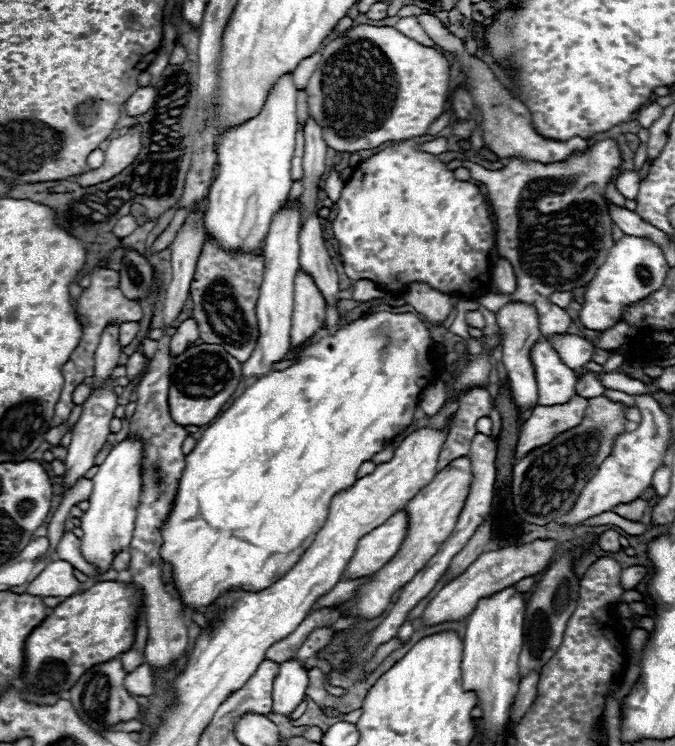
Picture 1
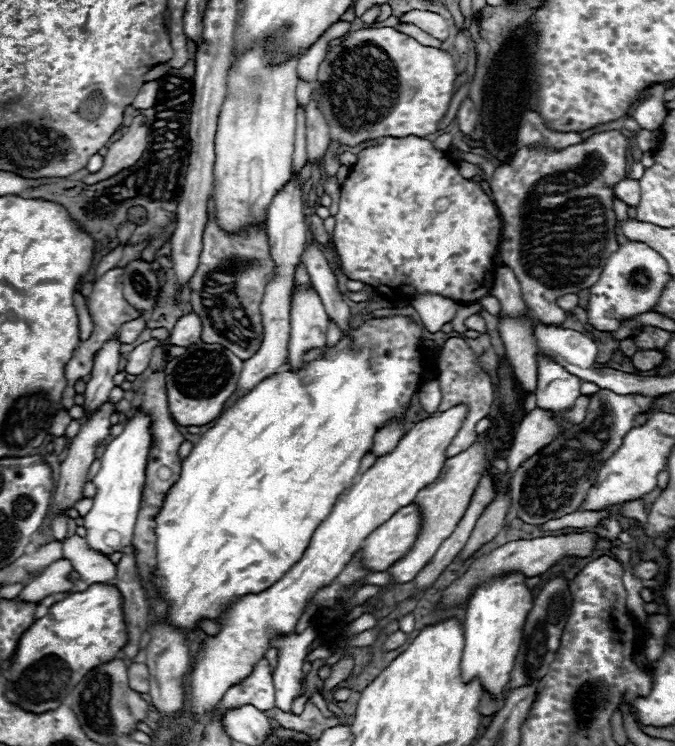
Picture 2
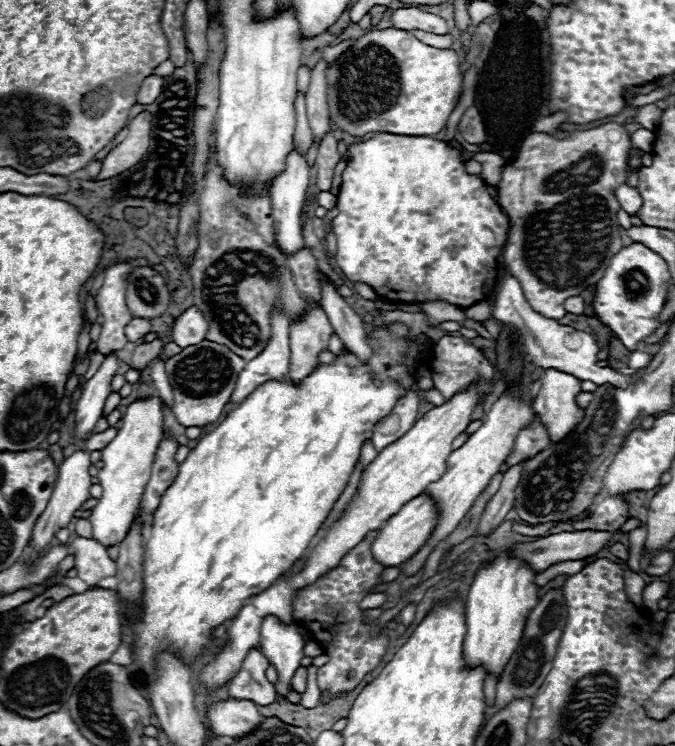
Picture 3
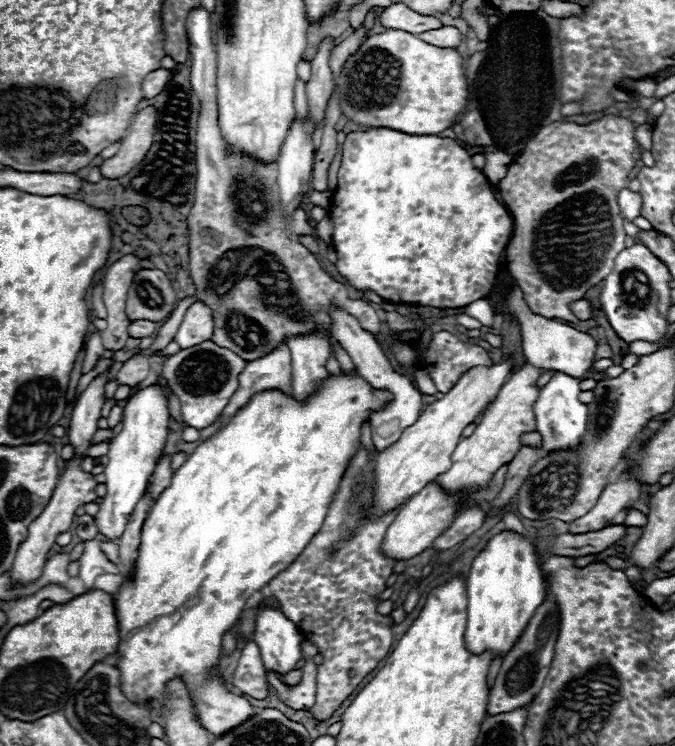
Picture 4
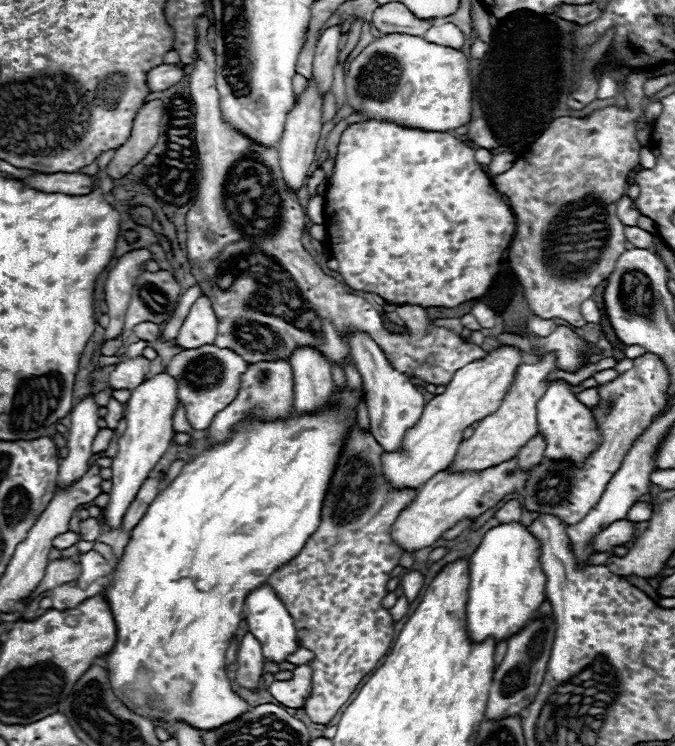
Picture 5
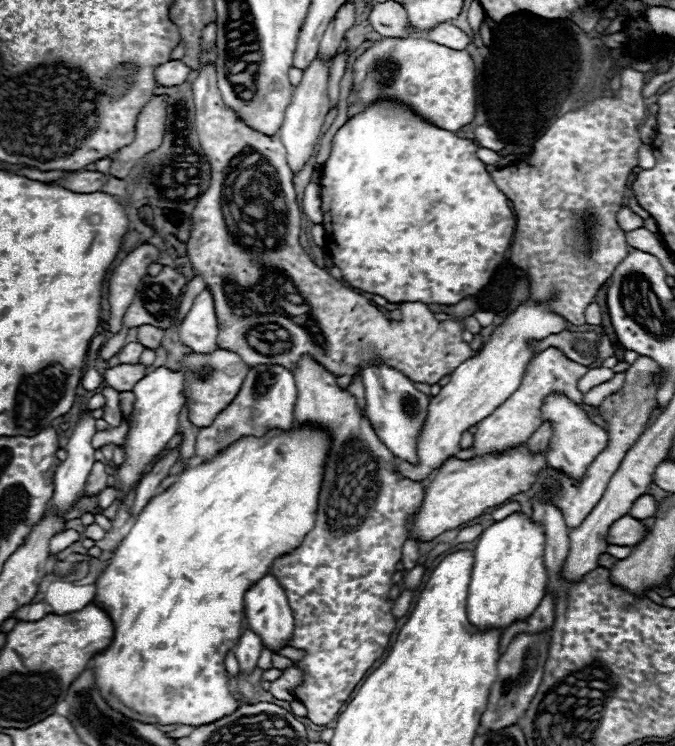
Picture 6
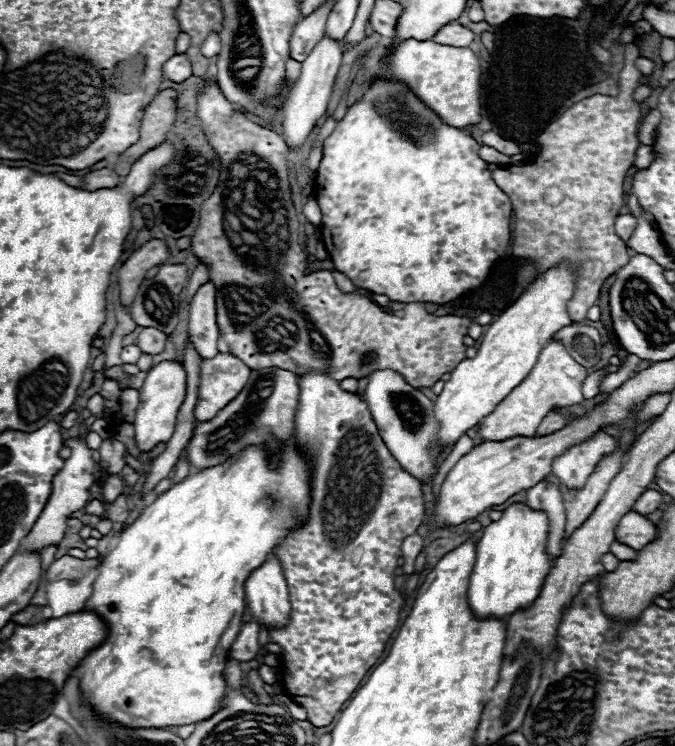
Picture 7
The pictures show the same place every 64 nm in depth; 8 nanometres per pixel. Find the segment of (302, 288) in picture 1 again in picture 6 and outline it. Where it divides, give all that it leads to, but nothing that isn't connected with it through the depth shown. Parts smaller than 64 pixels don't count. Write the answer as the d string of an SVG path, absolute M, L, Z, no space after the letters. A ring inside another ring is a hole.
M302 356L292 372L298 390L294 418L300 424L310 422L326 428L332 434L332 450L322 480L316 526L292 554L274 562L272 574L284 588L294 614L294 636L290 646L306 652L304 660L296 664L304 672L304 684L296 690L296 698L306 706L308 720L318 726L326 726L336 718L340 706L350 698L352 690L366 676L368 668L374 666L374 662L390 646L396 618L392 616L394 602L388 600L388 592L392 588L396 564L402 558L402 544L408 536L406 520L420 506L424 490L420 482L410 482L394 474L392 452L380 442L366 416L360 414L354 396L344 392L324 366L320 366L312 356Z

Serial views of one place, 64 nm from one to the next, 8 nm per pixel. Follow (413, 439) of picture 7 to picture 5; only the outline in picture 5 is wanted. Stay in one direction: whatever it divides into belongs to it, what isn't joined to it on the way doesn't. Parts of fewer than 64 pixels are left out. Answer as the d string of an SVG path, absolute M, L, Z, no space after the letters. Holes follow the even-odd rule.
M354 332L352 336L348 336L348 346L350 346L352 360L362 376L362 382L364 382L372 436L386 452L392 452L392 450L400 448L404 432L408 428L412 428L418 422L418 418L422 416L424 396L412 384L410 376L392 368L386 354L380 350L380 346L366 332Z

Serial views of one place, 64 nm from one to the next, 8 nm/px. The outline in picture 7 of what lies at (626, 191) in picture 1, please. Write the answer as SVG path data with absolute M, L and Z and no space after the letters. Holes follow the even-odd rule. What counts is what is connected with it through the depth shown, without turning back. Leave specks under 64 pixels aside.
M620 214L616 218L616 234L626 242L632 236L636 224L638 224L638 220L632 214Z

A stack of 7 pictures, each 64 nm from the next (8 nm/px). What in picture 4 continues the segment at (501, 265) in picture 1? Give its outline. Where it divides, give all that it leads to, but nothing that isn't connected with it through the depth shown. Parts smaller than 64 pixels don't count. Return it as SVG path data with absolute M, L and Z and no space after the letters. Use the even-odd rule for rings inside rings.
M514 284L504 300L506 304L506 312L518 320L520 324L520 334L522 334L522 350L524 350L524 356L526 356L526 362L532 364L532 366L538 366L538 368L544 368L544 370L556 370L556 372L564 372L568 376L574 376L574 378L594 378L596 382L602 382L602 380L608 380L608 374L604 370L592 370L592 364L594 364L594 350L596 350L596 340L586 334L586 332L580 332L572 326L566 326L566 324L560 324L552 318L544 318L540 314L534 314L524 296L522 296L522 290Z

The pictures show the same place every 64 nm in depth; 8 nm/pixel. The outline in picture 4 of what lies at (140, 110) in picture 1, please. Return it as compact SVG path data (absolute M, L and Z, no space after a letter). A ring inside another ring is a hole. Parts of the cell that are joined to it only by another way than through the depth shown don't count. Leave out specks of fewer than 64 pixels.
M162 68L150 72L150 74L144 78L144 82L142 82L144 98L154 98L154 96L158 96L158 94L164 90L164 86L168 84L170 78L172 78L172 72L162 70Z

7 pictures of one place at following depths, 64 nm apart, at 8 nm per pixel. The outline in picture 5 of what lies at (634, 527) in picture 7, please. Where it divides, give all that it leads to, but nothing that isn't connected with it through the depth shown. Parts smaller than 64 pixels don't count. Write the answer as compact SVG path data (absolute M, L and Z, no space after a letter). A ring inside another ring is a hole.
M618 520L592 538L592 548L594 552L608 552L614 546L630 542L632 534L634 534L634 524L628 520Z

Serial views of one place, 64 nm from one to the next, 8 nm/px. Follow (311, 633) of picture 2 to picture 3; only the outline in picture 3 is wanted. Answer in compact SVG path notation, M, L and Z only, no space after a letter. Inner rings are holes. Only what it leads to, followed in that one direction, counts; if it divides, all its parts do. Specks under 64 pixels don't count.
M268 616L262 624L262 654L278 670L276 692L282 698L286 698L286 694L292 690L292 676L300 668L304 644L310 640L310 634L300 634L292 624L284 626L274 616Z

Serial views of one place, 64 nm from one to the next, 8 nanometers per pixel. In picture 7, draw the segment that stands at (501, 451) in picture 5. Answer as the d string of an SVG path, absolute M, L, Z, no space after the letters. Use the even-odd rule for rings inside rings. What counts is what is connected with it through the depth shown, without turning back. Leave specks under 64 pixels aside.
M548 342L540 350L538 360L534 368L530 370L530 374L494 408L492 414L488 414L480 422L482 442L490 442L490 440L500 442L500 440L508 440L514 436L534 436L536 428L540 426L542 418L548 414L552 406L556 404L572 406L584 400L580 386L586 376L588 376L588 370L580 366L578 362L574 362L560 342Z

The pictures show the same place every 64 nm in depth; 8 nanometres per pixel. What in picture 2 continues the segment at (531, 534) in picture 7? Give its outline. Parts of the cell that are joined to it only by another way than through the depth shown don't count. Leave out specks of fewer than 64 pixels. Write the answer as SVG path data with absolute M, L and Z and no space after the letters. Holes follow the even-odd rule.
M512 574L508 578L492 580L490 584L480 586L466 608L462 680L468 684L478 678L482 688L496 702L506 700L506 686L510 682L510 672L522 644L524 620L532 608L532 592L524 586L524 578L526 576Z

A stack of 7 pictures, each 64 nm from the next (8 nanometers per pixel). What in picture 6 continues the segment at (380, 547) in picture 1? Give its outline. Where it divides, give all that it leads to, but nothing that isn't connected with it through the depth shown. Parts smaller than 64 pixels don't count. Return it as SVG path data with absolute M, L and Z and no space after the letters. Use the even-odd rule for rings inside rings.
M526 446L514 448L504 456L486 456L484 460L450 458L424 490L424 500L418 512L414 514L408 538L414 538L418 542L430 542L442 532L458 528L460 524L478 518L488 508L500 506L510 500L510 496L526 492L532 480L536 480L536 472L540 472L540 468L544 466L544 454L530 456Z

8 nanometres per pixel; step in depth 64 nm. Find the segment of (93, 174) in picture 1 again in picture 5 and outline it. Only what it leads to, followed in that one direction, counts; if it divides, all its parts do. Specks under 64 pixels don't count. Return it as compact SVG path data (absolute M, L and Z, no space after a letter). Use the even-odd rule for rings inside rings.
M152 100L140 108L140 112L134 118L130 138L116 150L112 162L106 168L106 174L110 178L126 176L152 150L160 136L160 116L160 100Z

